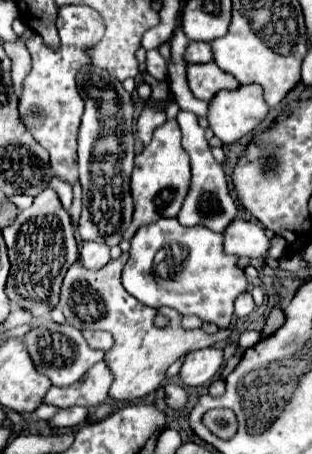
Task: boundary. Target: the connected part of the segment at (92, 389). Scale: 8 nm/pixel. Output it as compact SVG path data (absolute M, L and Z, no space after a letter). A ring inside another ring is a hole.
M98 363L78 383L72 383L68 387L52 385L42 403L54 407L72 407L72 405L94 407L98 403L108 401L110 383L112 383L112 375L108 367L104 363Z

